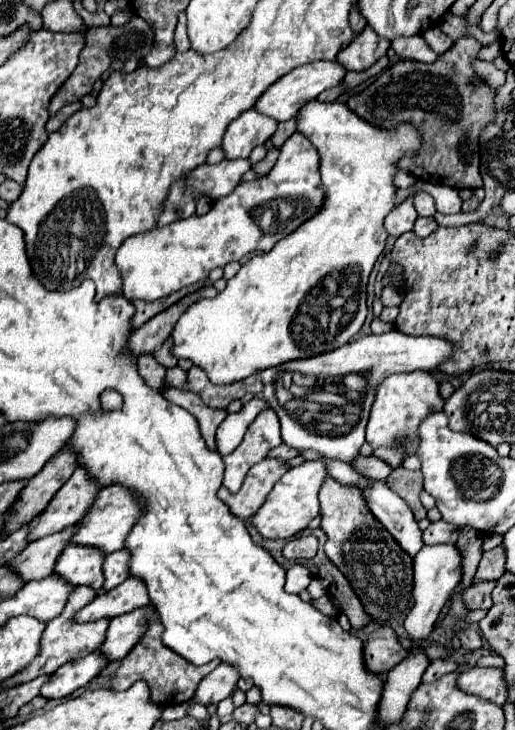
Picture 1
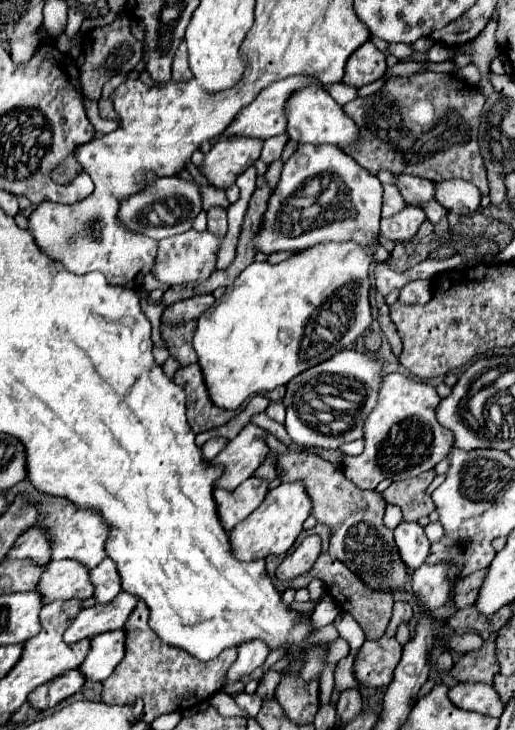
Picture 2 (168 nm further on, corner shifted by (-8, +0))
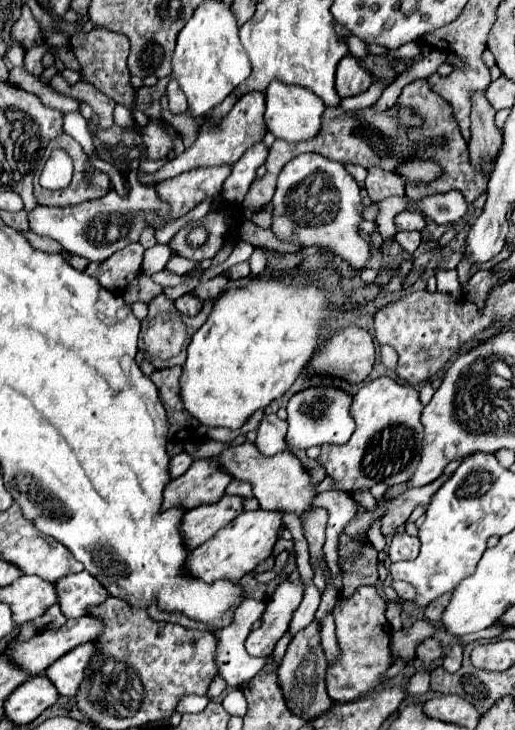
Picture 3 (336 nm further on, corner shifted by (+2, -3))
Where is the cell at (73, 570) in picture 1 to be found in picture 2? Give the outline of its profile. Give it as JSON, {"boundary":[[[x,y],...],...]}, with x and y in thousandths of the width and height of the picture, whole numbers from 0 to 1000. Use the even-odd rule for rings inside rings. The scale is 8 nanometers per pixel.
{"boundary":[[[95,768],[72,810],[83,815],[83,823],[95,826],[138,818],[173,821],[184,804],[177,804],[173,779],[161,779],[153,768]]]}

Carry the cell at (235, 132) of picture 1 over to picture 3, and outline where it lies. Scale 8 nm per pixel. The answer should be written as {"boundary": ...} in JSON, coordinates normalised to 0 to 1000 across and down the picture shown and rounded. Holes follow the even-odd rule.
{"boundary":[[[449,227],[383,230],[305,252],[305,268],[328,279],[328,301],[344,301],[375,288],[402,268],[425,266]]]}

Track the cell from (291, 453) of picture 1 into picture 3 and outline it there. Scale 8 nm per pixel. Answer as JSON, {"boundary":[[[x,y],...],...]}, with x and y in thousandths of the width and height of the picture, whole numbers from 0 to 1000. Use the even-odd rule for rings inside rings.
{"boundary":[[[449,658],[437,674],[441,677],[452,677],[452,679],[472,679],[472,682],[487,682],[491,679],[487,666],[480,660],[464,660],[464,658]]]}

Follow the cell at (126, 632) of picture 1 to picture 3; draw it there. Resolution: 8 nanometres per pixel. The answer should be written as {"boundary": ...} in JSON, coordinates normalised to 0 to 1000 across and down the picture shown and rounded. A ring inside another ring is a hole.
{"boundary":[[[181,879],[157,882],[142,888],[142,893],[130,893],[126,899],[118,899],[118,904],[103,907],[87,918],[87,926],[99,932],[99,937],[111,942],[118,953],[146,953],[181,890],[184,890]]]}

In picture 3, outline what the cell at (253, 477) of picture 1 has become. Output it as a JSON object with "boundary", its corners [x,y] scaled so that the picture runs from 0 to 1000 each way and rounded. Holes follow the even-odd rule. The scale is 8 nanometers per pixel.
{"boundary":[[[433,679],[417,690],[383,693],[351,712],[351,737],[363,740],[363,751],[375,753],[417,734],[421,726],[437,723],[449,712],[456,712],[472,701],[472,682],[464,679]]]}

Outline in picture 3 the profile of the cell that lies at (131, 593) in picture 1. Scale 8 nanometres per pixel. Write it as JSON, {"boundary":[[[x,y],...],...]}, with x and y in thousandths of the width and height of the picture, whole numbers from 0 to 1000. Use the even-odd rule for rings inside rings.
{"boundary":[[[157,844],[157,847],[146,847],[146,849],[130,849],[126,858],[118,858],[115,863],[87,863],[87,866],[76,866],[72,871],[64,871],[64,877],[29,879],[25,888],[14,893],[14,899],[17,899],[17,904],[25,910],[33,910],[33,915],[52,918],[52,921],[64,921],[64,926],[72,926],[91,912],[99,912],[107,904],[115,904],[134,890],[142,890],[146,885],[165,882],[165,879],[177,879],[177,877],[188,877],[188,871],[200,863],[196,855],[200,852],[188,849],[188,847],[181,847],[181,844]]]}

